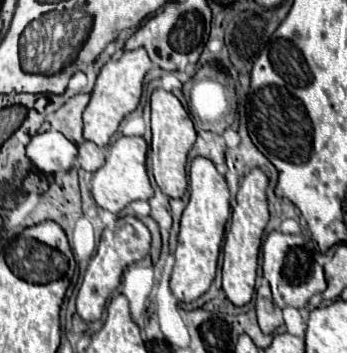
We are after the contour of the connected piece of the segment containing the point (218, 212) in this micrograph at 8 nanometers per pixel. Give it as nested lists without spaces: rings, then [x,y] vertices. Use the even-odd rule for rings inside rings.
[[[196,156],[190,164],[190,202],[182,212],[176,246],[176,264],[170,278],[170,290],[180,302],[192,302],[210,288],[216,276],[220,244],[224,238],[228,218],[230,192],[224,176],[216,170],[216,166],[210,160]]]

